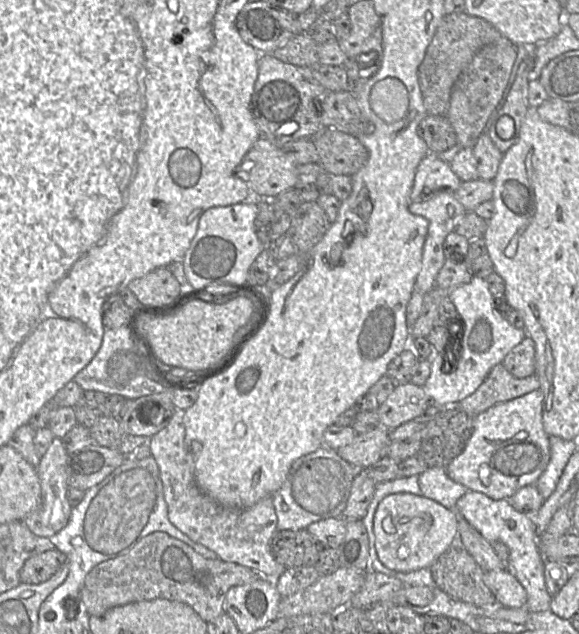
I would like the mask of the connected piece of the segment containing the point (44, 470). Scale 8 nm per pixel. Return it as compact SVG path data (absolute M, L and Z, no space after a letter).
M54 437L44 455L42 455L37 473L42 490L42 503L38 509L29 513L22 520L32 533L41 537L51 537L66 526L70 519L72 507L68 501L67 482L68 452L61 438Z

